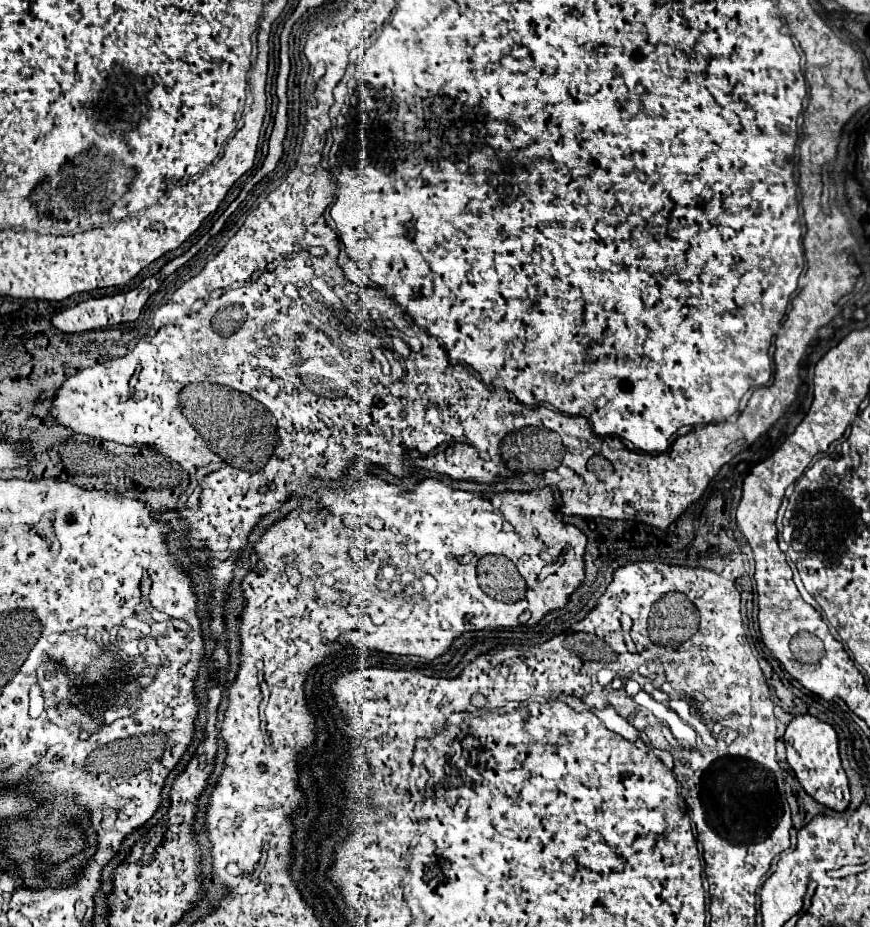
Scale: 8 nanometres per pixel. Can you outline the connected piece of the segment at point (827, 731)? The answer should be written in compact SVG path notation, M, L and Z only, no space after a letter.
M809 713L797 715L787 725L785 745L787 745L787 763L795 771L803 789L821 805L835 811L845 811L849 805L849 783L841 767L839 739L835 729L829 723L817 719L815 715L809 715Z

